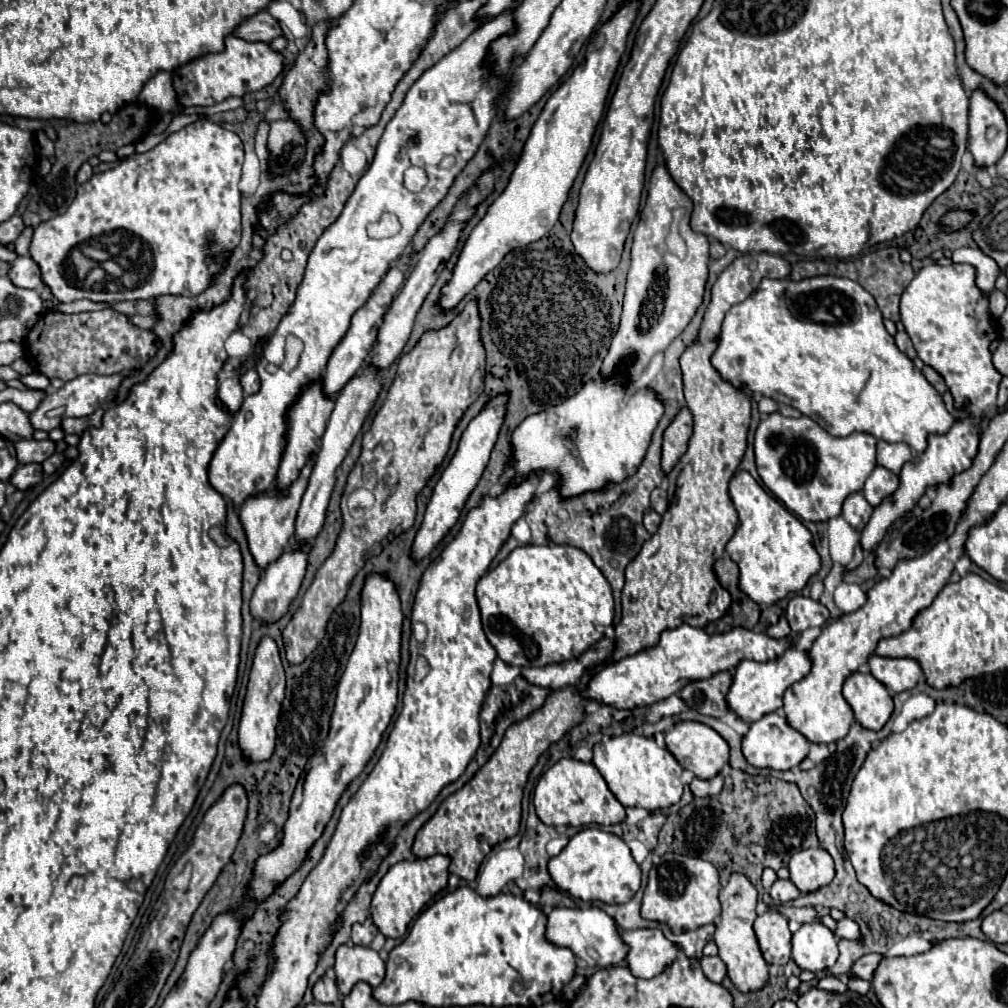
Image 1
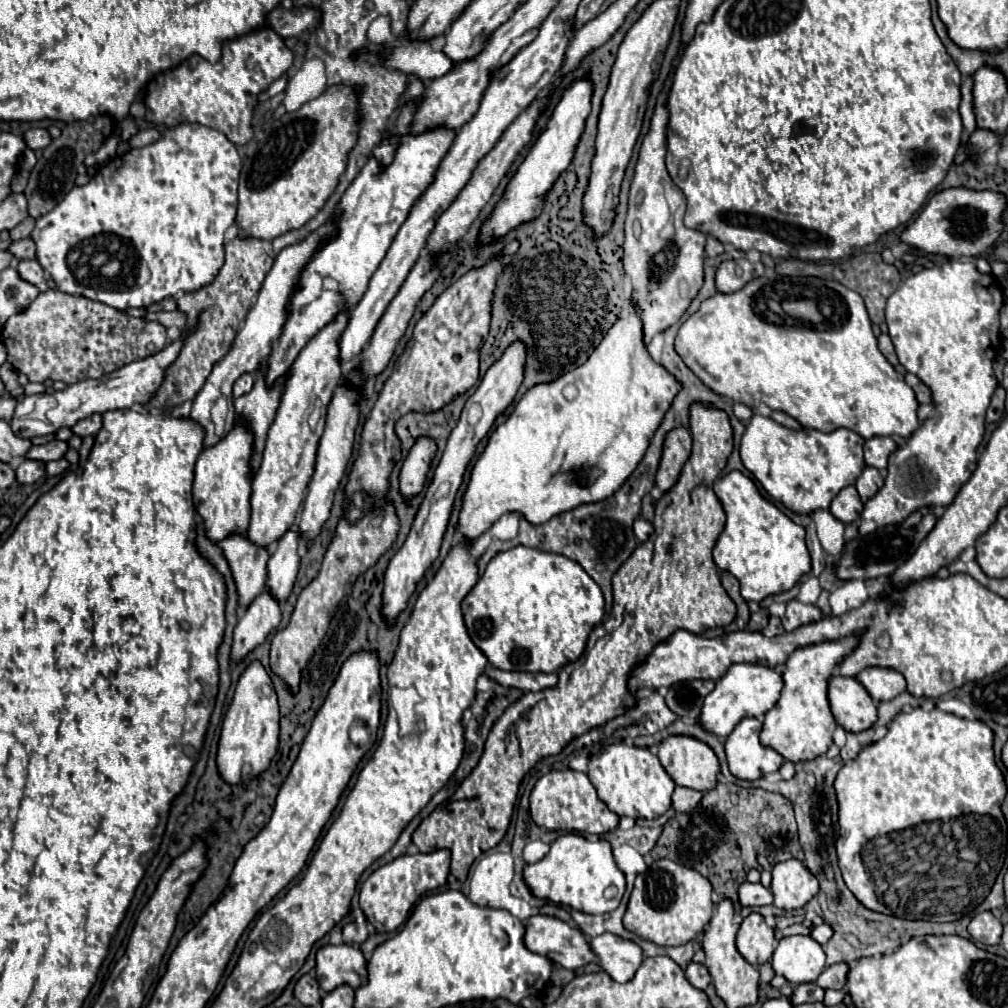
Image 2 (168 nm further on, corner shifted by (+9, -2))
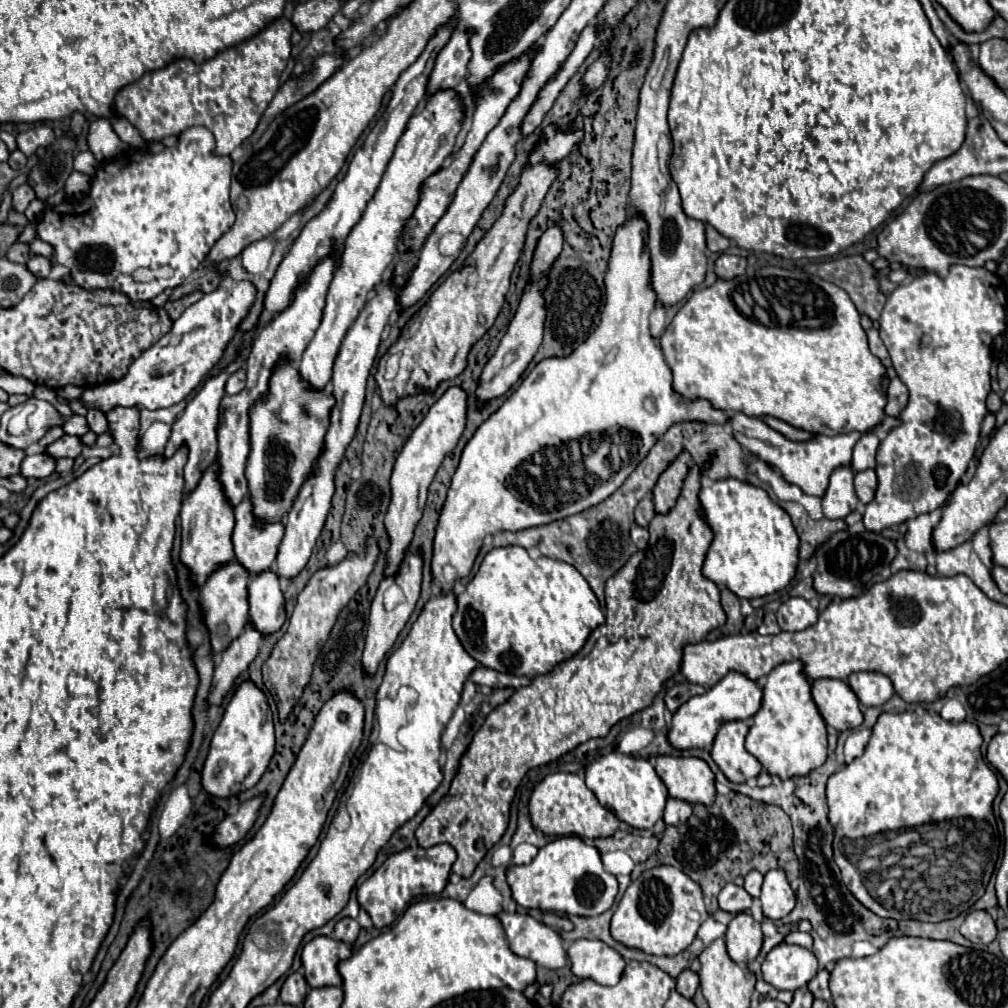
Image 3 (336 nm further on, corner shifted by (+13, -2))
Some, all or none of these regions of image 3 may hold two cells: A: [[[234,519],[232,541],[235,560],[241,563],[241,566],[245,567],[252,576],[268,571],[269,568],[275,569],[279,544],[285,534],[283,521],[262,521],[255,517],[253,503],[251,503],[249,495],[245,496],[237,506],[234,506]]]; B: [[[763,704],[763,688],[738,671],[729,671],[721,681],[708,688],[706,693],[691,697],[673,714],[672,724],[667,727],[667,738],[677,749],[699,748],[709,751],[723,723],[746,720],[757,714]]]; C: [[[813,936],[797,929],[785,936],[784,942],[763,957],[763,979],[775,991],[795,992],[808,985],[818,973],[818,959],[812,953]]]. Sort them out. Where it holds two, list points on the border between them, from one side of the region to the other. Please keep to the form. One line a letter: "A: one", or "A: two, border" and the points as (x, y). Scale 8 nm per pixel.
A: one
B: one
C: two, border (784, 942), (798, 944), (811, 950)

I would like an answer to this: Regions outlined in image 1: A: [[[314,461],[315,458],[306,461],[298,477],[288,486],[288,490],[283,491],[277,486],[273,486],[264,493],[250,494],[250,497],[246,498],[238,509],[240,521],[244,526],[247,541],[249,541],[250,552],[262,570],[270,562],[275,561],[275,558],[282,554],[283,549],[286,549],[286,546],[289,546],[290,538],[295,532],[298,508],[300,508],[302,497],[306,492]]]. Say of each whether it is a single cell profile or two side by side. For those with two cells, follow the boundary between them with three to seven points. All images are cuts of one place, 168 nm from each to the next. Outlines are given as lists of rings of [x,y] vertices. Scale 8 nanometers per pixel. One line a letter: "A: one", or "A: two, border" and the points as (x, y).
A: one

